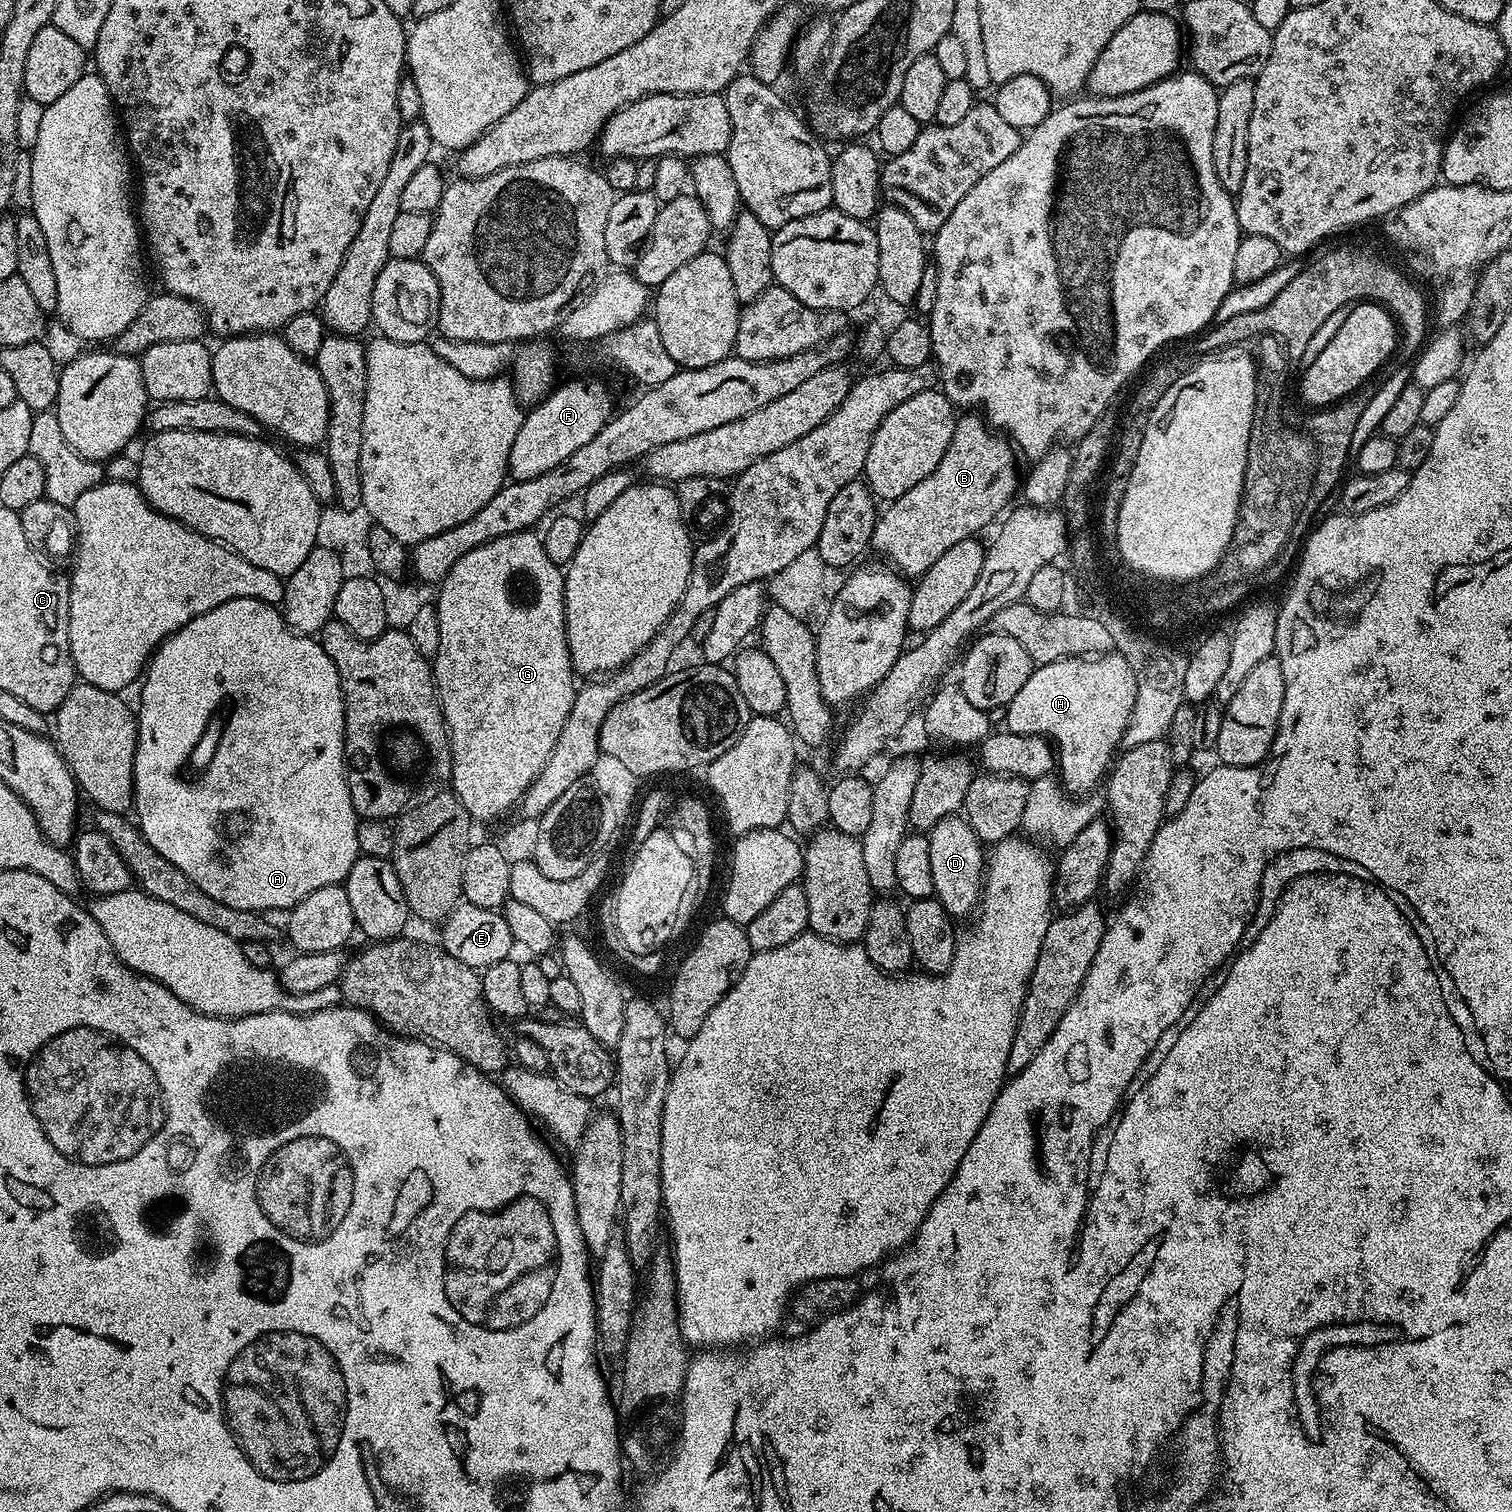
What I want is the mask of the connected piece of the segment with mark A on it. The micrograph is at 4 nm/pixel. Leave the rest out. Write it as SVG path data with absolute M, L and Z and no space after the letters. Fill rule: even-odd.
M234 598L230 602L222 602L222 606L214 606L214 610L186 622L186 626L173 632L152 653L139 688L140 702L136 704L139 734L134 754L132 787L134 813L136 812L135 819L146 842L154 846L154 850L162 854L166 862L178 866L178 870L186 874L189 882L198 886L198 890L210 894L210 898L218 898L218 902L234 906L234 910L250 910L257 914L272 914L275 908L291 910L295 904L302 902L302 898L306 898L306 894L314 894L314 890L327 884L344 883L350 866L354 866L354 862L361 855L356 829L358 817L350 798L344 762L344 691L340 685L338 670L319 639L289 628L284 621L283 611L277 605L267 604L258 598ZM222 698L236 699L235 708L228 718L223 734L221 722L210 721ZM188 755L194 769L204 770L208 767L201 780L192 781L180 776L180 767L187 762Z

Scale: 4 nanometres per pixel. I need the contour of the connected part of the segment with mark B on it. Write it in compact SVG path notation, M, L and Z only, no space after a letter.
M961 415L954 426L954 438L950 438L950 446L946 446L934 474L922 478L914 490L891 501L885 507L888 509L877 515L871 551L885 556L880 558L905 577L919 578L950 546L980 534L1013 503L1012 495L1018 492L1016 456L1017 449L979 415Z

